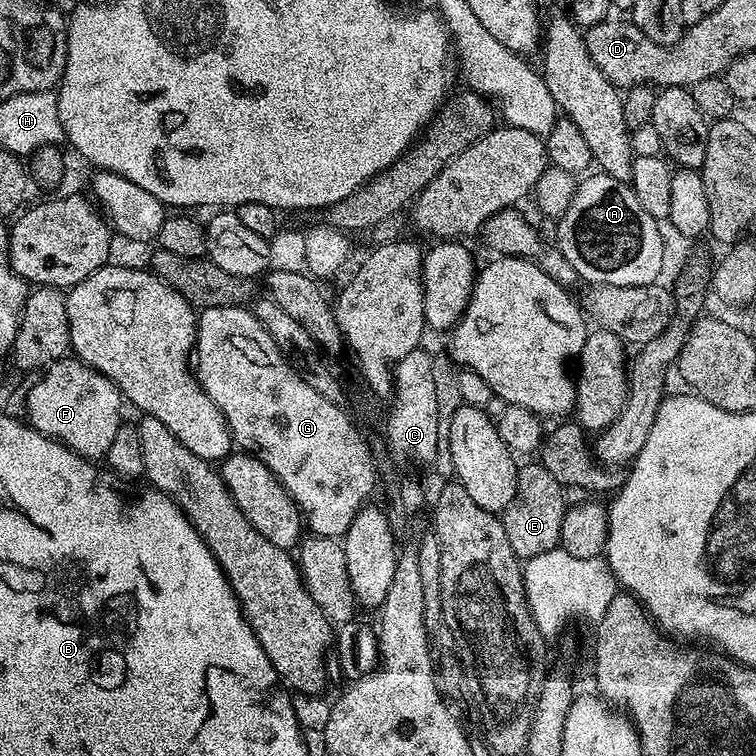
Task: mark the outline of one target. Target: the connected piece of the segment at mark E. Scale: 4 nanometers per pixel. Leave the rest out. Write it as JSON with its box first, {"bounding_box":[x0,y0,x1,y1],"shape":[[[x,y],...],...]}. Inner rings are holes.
{"bounding_box":[502,462,566,558],"shape":[[[539,462],[521,463],[516,469],[516,493],[502,513],[506,542],[517,558],[537,556],[560,543],[562,518],[566,511],[565,489]]]}

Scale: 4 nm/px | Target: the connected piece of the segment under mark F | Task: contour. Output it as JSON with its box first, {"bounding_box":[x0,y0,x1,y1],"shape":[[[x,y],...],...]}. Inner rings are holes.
{"bounding_box":[27,358,122,462],"shape":[[[75,358],[54,361],[43,369],[40,377],[28,392],[27,423],[86,460],[96,462],[99,456],[107,457],[110,442],[114,442],[114,434],[118,434],[122,423],[119,388],[112,385],[110,378]]]}

